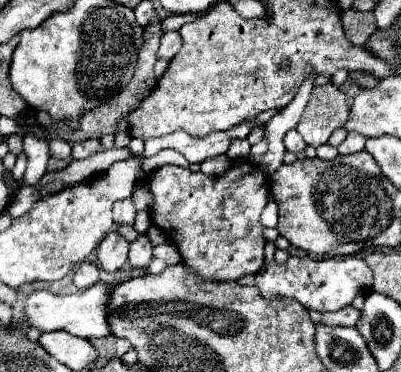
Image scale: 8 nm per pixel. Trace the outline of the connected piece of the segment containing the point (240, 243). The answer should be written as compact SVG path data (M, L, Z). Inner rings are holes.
M235 160L231 168L221 176L205 176L201 172L191 172L181 166L163 166L147 178L149 190L155 198L151 208L151 220L159 226L169 242L173 242L181 252L181 264L195 276L203 280L229 282L239 280L247 274L257 274L263 262L263 226L259 214L269 200L269 178L259 166L249 160Z

